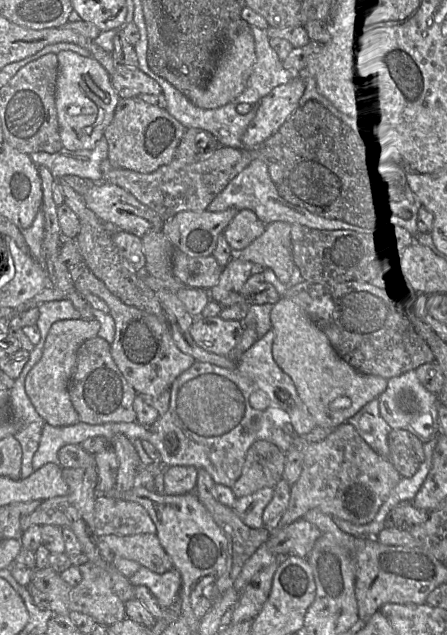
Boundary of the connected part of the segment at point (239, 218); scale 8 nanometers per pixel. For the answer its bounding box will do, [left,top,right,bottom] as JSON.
[223,209,265,253]

